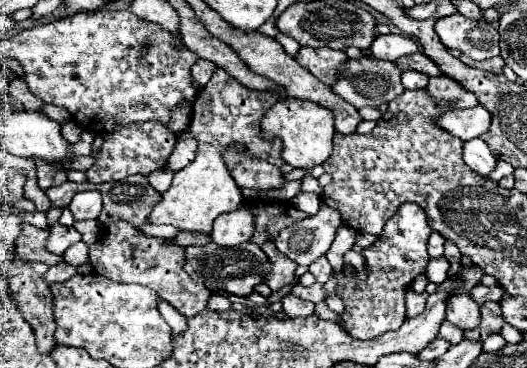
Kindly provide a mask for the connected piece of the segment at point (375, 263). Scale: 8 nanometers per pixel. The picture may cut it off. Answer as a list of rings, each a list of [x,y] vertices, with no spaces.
[[[403,204],[393,218],[385,224],[377,242],[365,250],[361,256],[365,260],[367,280],[359,280],[355,272],[347,278],[343,270],[333,272],[331,278],[337,278],[335,294],[345,304],[339,320],[343,328],[353,334],[353,338],[369,340],[389,330],[399,330],[405,320],[405,290],[413,284],[413,280],[425,270],[429,264],[427,240],[429,240],[429,224],[425,212],[415,204]]]

